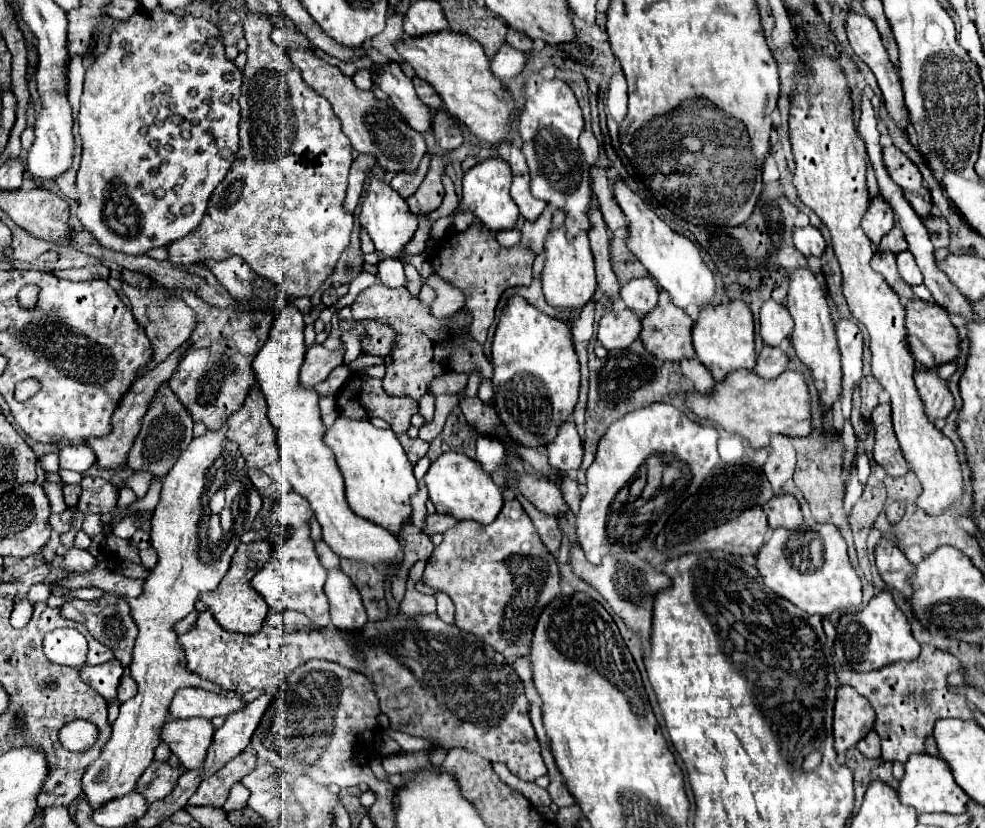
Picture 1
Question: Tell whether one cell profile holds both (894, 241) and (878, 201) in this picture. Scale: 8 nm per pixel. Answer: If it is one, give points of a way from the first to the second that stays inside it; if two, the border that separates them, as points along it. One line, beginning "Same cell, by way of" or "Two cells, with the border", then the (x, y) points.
Two cells, with the border (877, 247), (880, 244), (882, 237), (884, 237), (886, 233), (889, 233), (892, 230), (892, 227), (895, 227), (895, 224), (897, 224)

